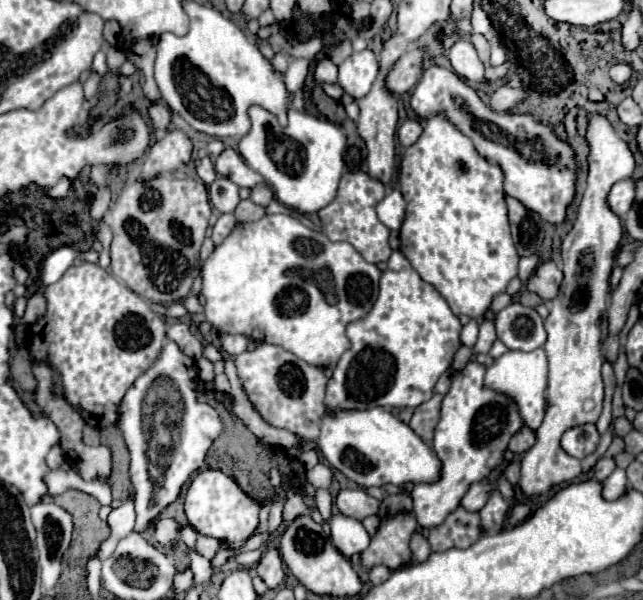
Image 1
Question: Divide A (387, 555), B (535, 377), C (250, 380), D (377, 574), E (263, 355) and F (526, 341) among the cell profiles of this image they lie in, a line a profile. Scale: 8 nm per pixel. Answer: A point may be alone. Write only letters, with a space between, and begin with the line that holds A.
A
B
C E
D
F

